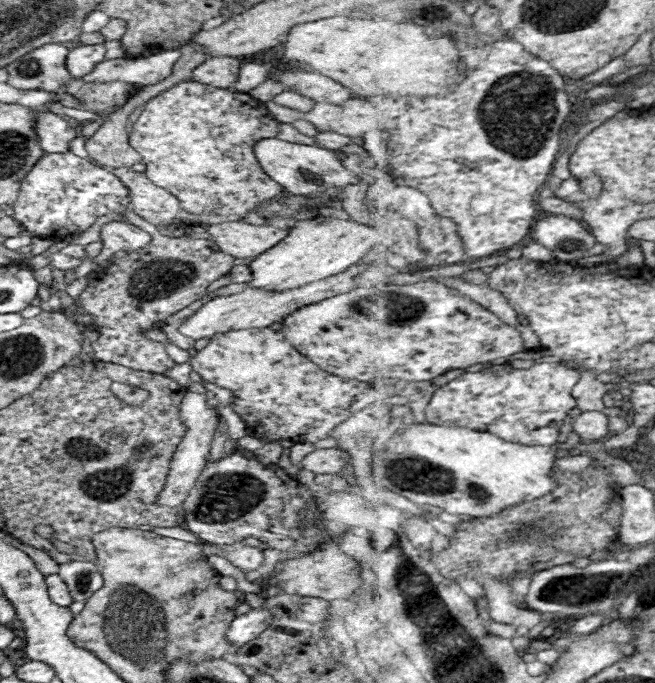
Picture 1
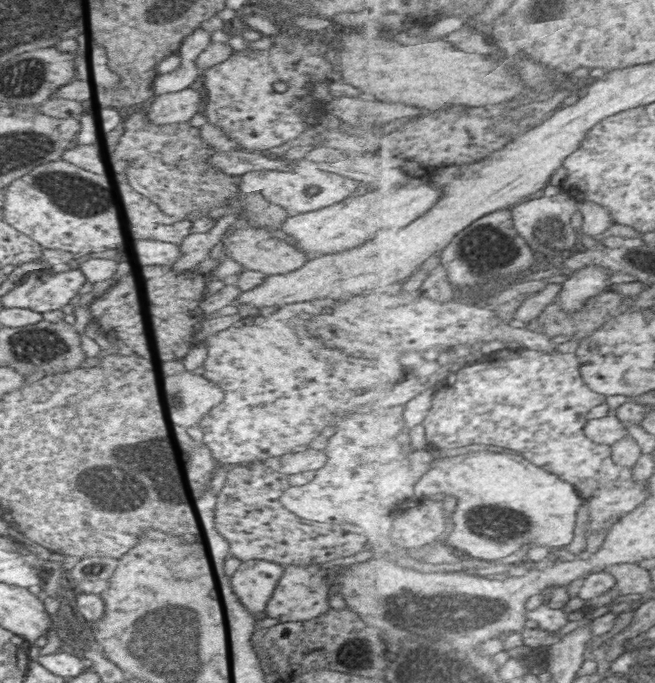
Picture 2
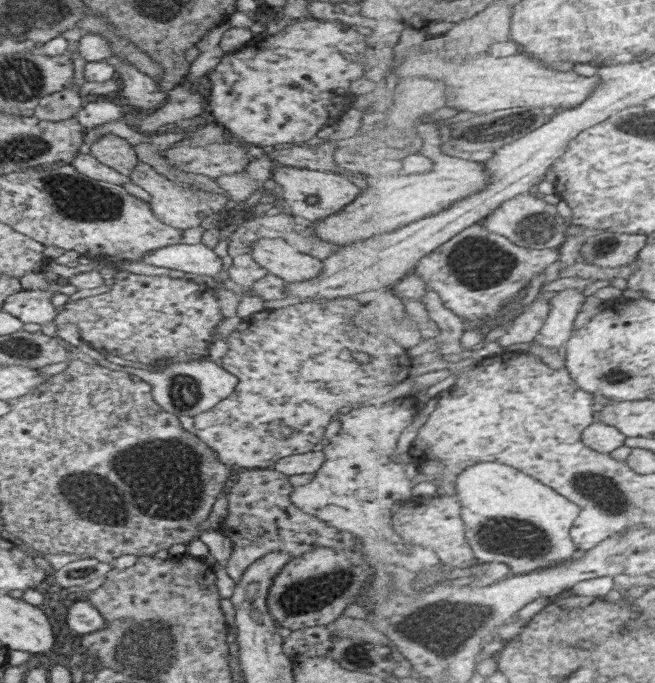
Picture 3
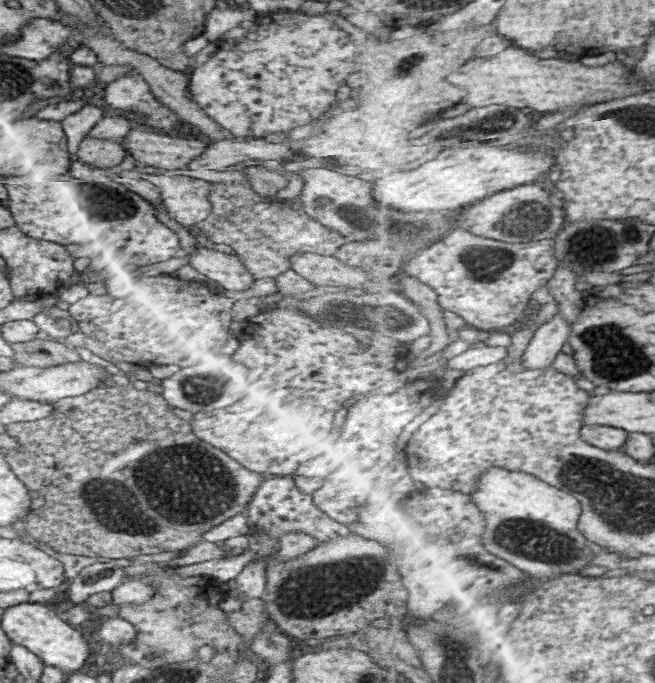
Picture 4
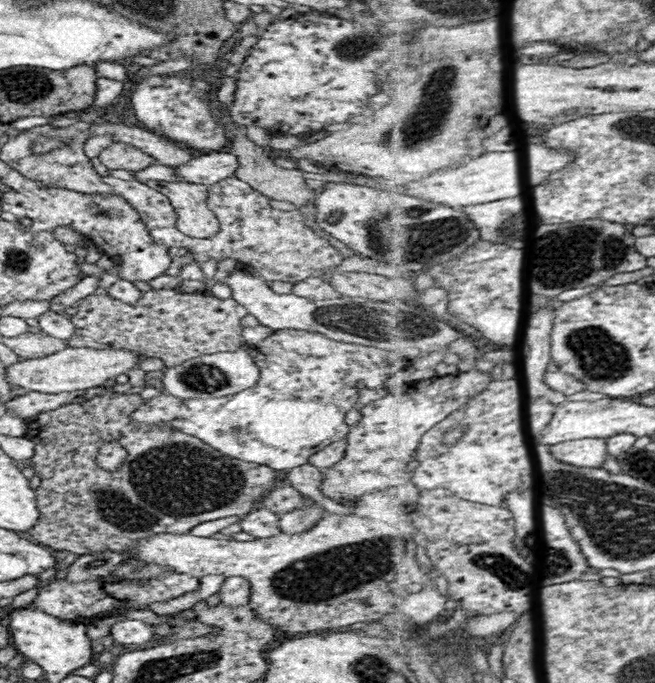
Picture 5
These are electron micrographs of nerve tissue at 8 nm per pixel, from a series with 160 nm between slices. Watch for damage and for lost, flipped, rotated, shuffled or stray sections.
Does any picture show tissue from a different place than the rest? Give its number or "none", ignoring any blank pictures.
none

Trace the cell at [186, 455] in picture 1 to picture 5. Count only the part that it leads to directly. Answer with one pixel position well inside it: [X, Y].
[217, 375]

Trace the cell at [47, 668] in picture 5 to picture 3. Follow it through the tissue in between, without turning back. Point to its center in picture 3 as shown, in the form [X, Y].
[15, 625]

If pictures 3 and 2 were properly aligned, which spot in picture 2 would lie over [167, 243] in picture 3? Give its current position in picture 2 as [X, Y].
[157, 243]

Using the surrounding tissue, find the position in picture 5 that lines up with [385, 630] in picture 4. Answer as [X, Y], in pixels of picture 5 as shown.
[391, 623]

